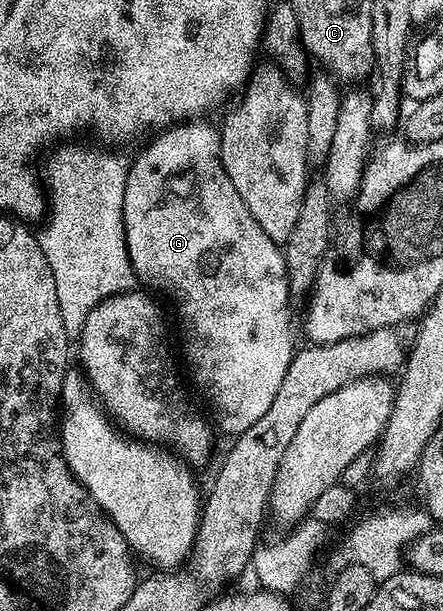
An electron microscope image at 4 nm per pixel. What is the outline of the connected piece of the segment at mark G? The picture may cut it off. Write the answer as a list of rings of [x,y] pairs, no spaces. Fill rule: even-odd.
[[[197,118],[182,124],[173,124],[171,128],[157,131],[147,141],[149,144],[137,154],[136,160],[134,156],[134,159],[129,163],[128,177],[126,178],[126,198],[124,199],[124,237],[126,238],[126,250],[130,258],[133,277],[139,283],[141,280],[145,284],[141,285],[153,293],[165,292],[172,299],[173,306],[176,307],[176,316],[180,319],[181,330],[184,331],[184,356],[188,359],[193,374],[196,375],[197,386],[204,388],[205,398],[217,408],[217,420],[214,420],[215,427],[219,431],[221,428],[228,435],[228,438],[235,438],[246,430],[250,430],[250,426],[254,426],[254,422],[258,422],[258,418],[262,418],[262,414],[266,414],[266,409],[274,403],[274,394],[278,394],[278,386],[282,386],[282,378],[286,378],[286,370],[294,355],[292,312],[288,309],[290,295],[287,266],[281,245],[272,240],[270,234],[266,234],[266,230],[262,230],[262,226],[258,226],[254,214],[250,214],[250,210],[246,210],[246,202],[242,202],[238,190],[234,190],[234,182],[230,182],[224,169],[222,137],[215,127],[211,128],[210,125],[204,123],[208,122]]]

